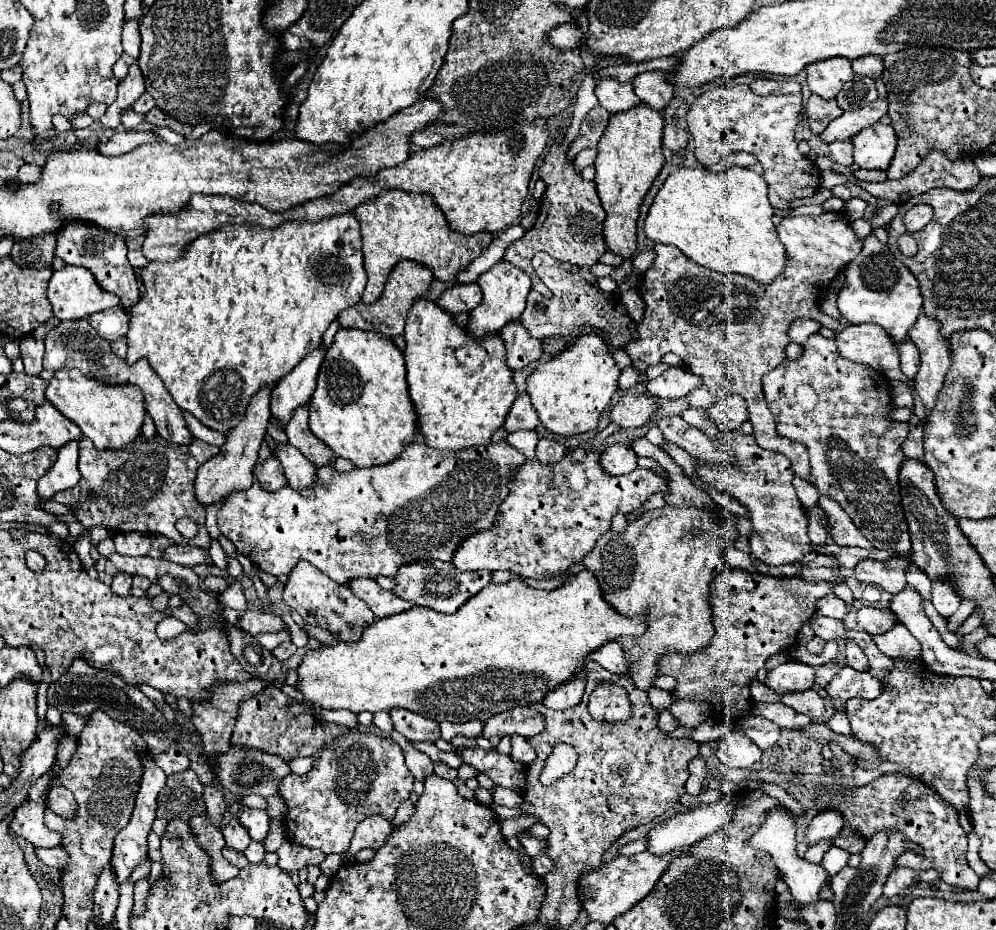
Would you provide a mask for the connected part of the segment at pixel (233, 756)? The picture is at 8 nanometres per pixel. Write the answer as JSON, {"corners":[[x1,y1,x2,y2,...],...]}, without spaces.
{"corners":[[231,746,229,752,219,758,215,776,219,784,235,796,259,794,267,798,277,792,279,780,287,774,291,774,289,764,281,758,271,754,255,754,255,750,251,750,251,754,243,754,243,750,235,750]]}

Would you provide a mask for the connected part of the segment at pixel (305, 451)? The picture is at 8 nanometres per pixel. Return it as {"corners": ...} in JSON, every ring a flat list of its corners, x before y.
{"corners":[[307,406,295,410,295,414,293,414,293,418,291,418,291,422,287,424,287,430,285,430,285,434,289,438,289,444,293,448,297,448,315,468,333,464,337,460,337,456,333,454,333,450,329,446,323,446,323,442,319,442,311,434,307,418,309,418]]}

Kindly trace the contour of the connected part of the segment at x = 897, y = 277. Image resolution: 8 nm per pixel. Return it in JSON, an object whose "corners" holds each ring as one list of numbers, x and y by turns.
{"corners":[[869,234,863,240,863,250,845,266,843,274,845,284,837,298,841,316,845,316,851,324,879,324,895,342,903,342,907,338,907,330,915,324,923,306,917,278,911,274,911,270,891,254,887,244]]}

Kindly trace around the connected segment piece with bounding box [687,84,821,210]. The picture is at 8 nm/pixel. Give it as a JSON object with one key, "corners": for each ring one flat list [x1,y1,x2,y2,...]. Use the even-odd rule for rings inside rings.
{"corners":[[723,84,703,92,687,112,687,128,693,134,695,156,705,166,717,164,733,152,749,152,763,166,773,208,791,210,791,202,813,196,821,188,817,166,799,152,795,128,801,114,801,94,759,98,747,84]]}

